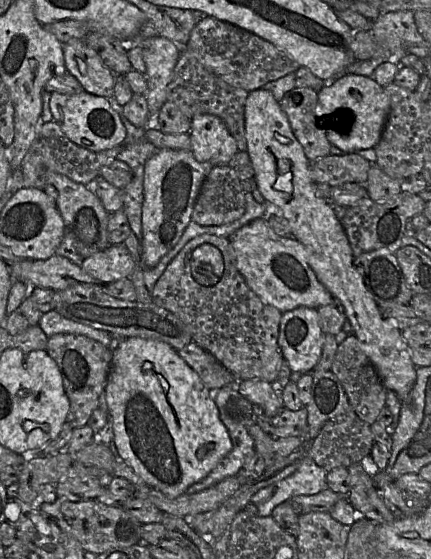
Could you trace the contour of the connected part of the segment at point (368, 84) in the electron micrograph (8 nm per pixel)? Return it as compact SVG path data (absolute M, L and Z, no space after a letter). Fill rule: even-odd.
M352 73L342 74L336 77L331 82L326 83L318 91L318 101L315 108L315 114L320 125L324 126L326 136L329 142L346 153L357 153L362 149L374 148L380 138L390 111L390 97L384 87L380 86L373 77L367 77ZM326 118L337 118L335 123L332 123Z

